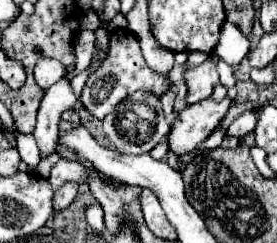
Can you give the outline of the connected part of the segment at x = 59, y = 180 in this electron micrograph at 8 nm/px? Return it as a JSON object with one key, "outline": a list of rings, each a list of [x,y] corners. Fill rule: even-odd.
{"outline":[[[57,161],[55,167],[51,169],[51,177],[49,183],[53,189],[59,189],[65,181],[77,181],[77,183],[85,183],[87,181],[87,171],[81,163],[75,161]]]}

